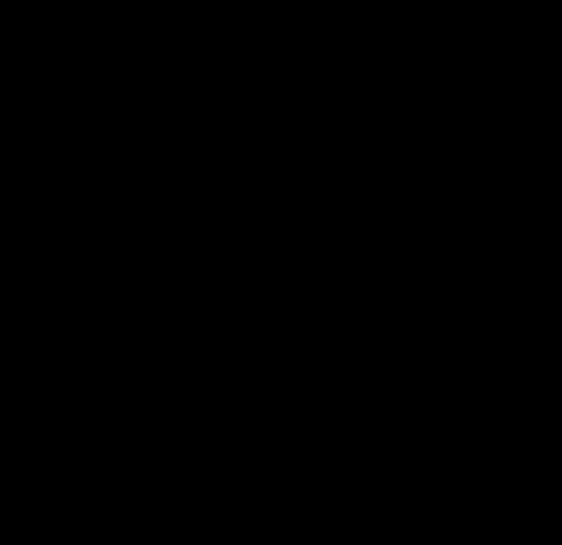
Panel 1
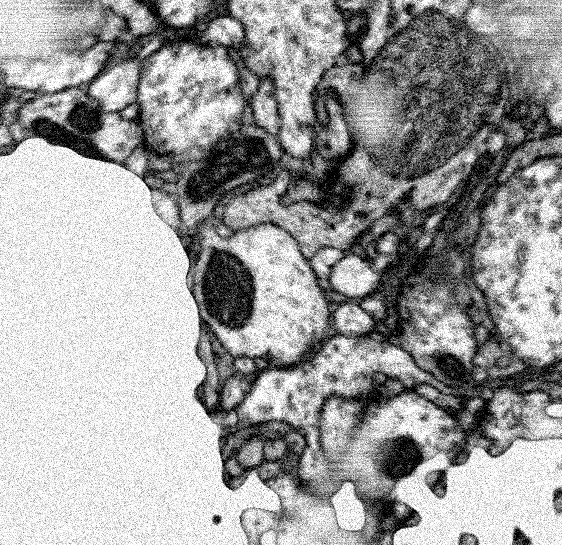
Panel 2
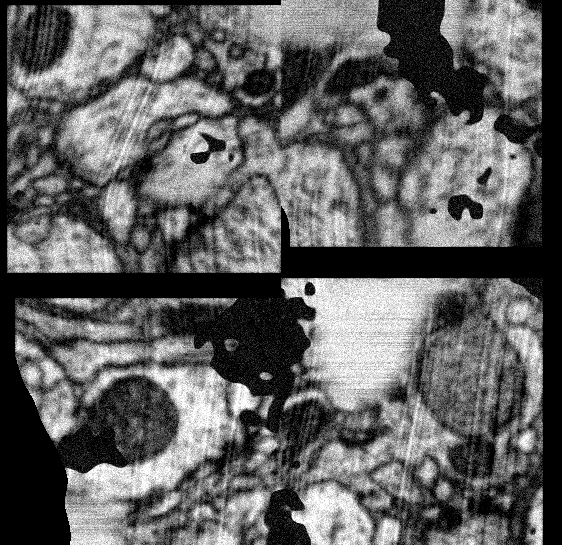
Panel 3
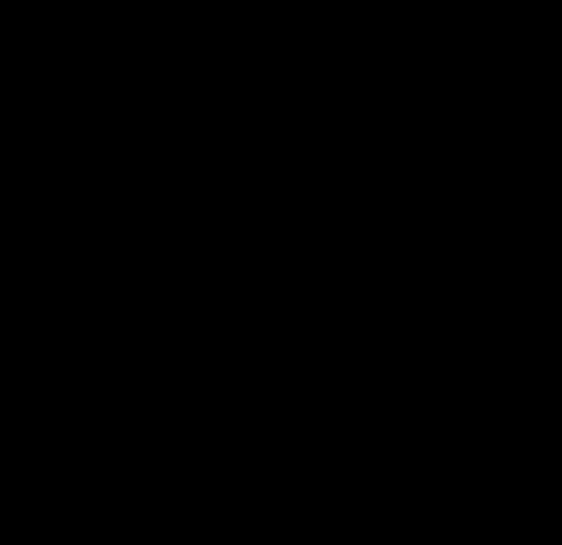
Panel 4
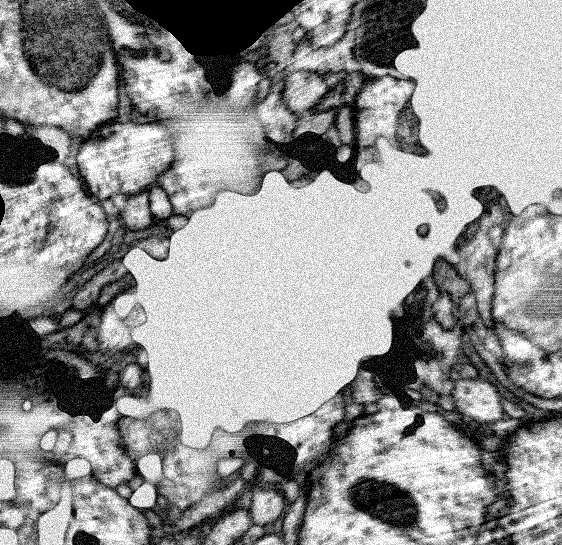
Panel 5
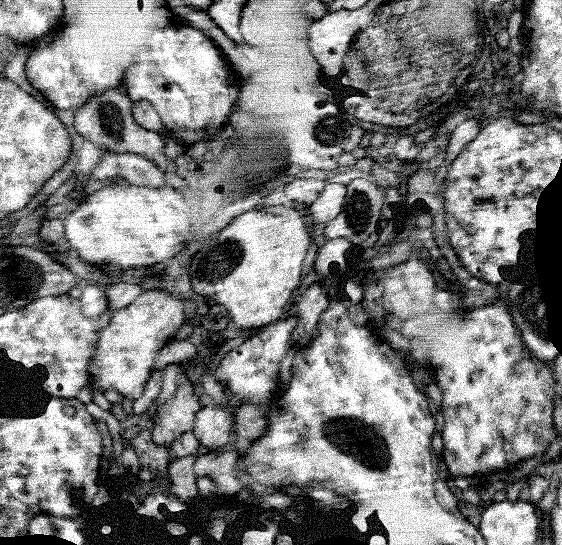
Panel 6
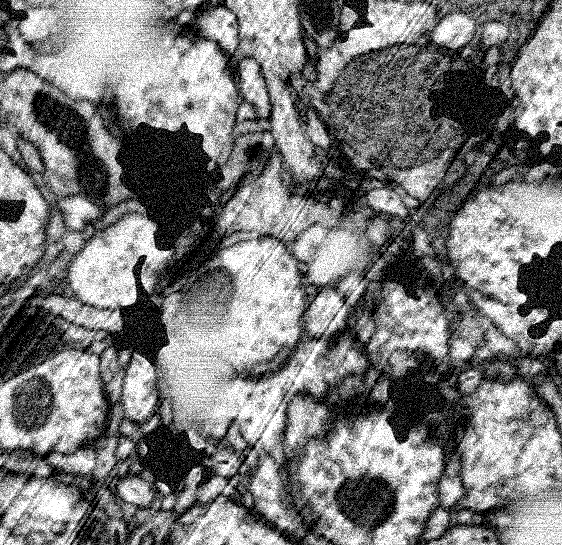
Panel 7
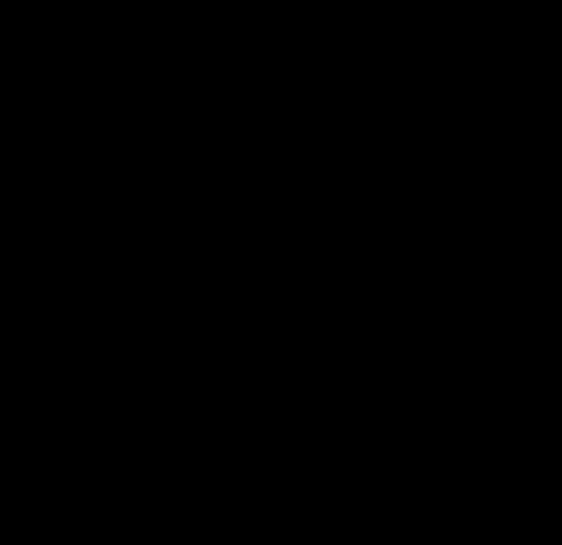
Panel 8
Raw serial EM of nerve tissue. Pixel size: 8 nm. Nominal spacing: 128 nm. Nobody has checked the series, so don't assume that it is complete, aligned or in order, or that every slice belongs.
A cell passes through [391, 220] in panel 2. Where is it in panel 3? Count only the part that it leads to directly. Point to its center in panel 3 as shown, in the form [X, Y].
[400, 484]

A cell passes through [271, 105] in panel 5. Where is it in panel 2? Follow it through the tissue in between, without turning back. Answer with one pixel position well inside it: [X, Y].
[222, 31]

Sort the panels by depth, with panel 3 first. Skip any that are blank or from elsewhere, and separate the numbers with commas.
3, 2, 7, 6, 5

